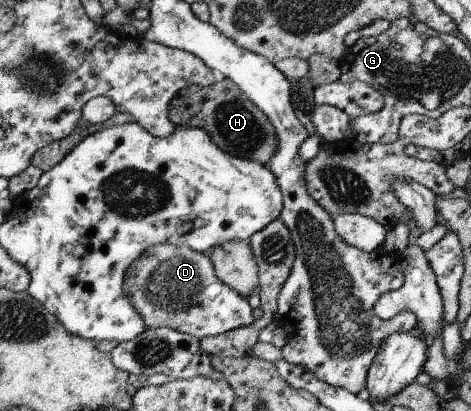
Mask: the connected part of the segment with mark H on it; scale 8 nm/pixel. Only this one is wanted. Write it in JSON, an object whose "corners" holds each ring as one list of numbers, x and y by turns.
{"corners":[[219,77,209,85,191,85,179,91,169,104,169,119,177,125,187,125,205,130,211,141,225,153,241,159,253,159,266,165,277,151,277,135,265,113,253,105,237,84,229,78]]}

